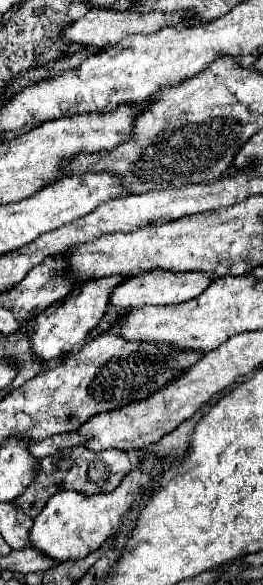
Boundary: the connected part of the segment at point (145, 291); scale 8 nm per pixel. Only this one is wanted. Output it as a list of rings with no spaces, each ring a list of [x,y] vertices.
[[[142,271],[138,275],[130,275],[124,279],[110,297],[110,307],[114,309],[134,309],[134,307],[144,307],[144,305],[174,305],[174,303],[184,303],[194,297],[198,297],[206,287],[210,285],[208,275],[204,273],[176,273],[176,271]]]

